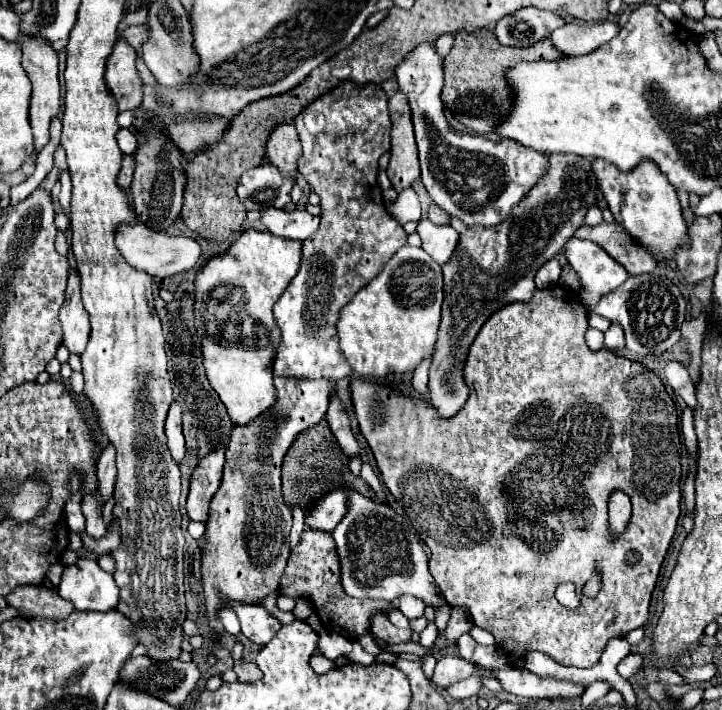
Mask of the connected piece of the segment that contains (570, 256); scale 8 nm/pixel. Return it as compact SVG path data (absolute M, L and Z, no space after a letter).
M569 238L565 248L567 262L577 272L581 282L579 298L589 310L593 310L593 306L605 294L617 290L629 276L623 266L619 266L619 262L615 262L601 246L591 240Z

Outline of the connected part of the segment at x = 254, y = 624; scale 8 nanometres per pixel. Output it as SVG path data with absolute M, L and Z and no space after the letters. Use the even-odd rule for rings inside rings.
M223 596L219 600L225 602L239 616L241 632L255 644L271 642L271 638L281 628L279 620L275 616L271 616L261 604L245 604L239 600L231 600L227 596Z

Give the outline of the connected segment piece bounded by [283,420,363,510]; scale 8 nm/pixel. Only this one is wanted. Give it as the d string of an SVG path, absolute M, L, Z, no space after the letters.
M327 420L319 422L319 426L299 434L299 438L293 442L291 450L285 456L285 462L283 462L283 500L287 502L287 506L291 510L295 506L299 506L301 510L311 510L311 506L315 506L323 496L341 488L343 484L355 486L359 490L359 486L363 482L361 482L361 478L355 478L349 472L347 464L349 464L349 458L339 450L339 444L335 442L335 436L331 434Z

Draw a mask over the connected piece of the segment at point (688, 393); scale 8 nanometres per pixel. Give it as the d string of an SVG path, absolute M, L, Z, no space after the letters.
M667 362L665 364L665 378L667 378L667 384L675 390L675 394L679 394L687 406L695 406L697 400L695 400L695 386L691 382L691 376L687 372L687 368L681 364L681 362Z

